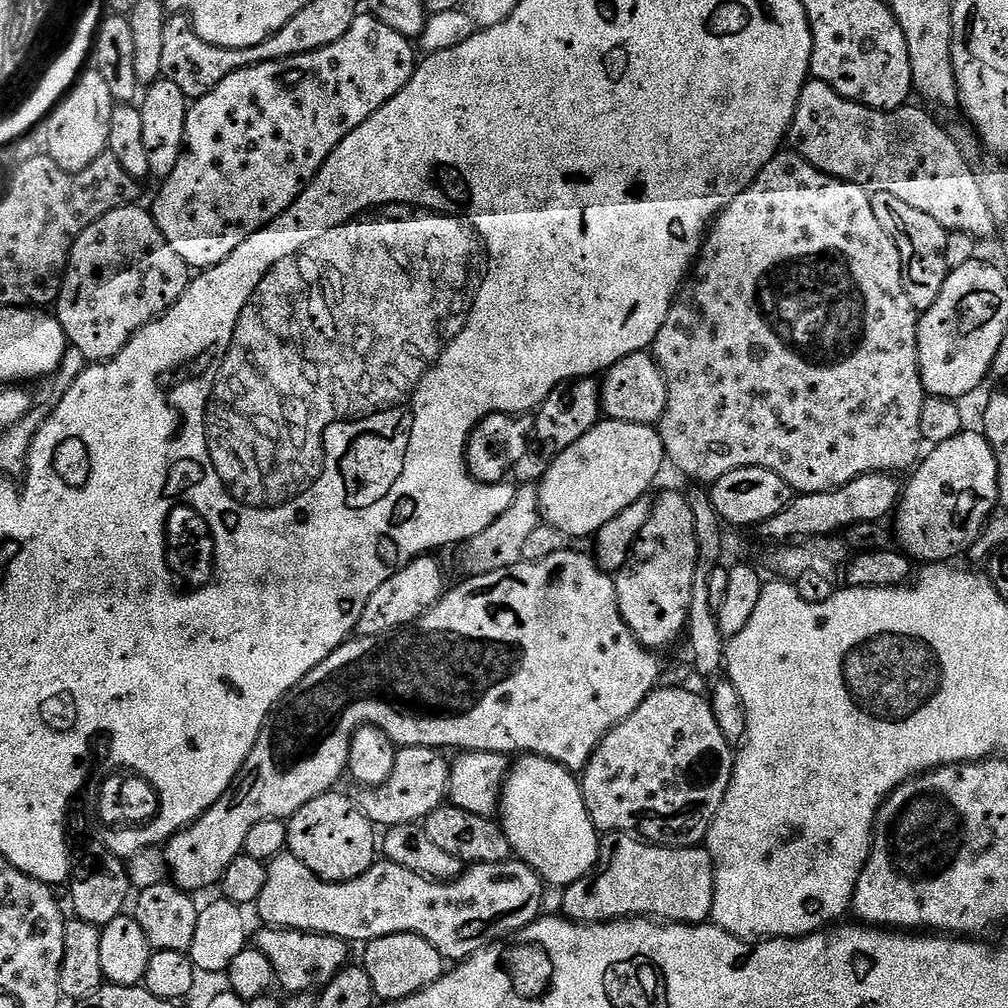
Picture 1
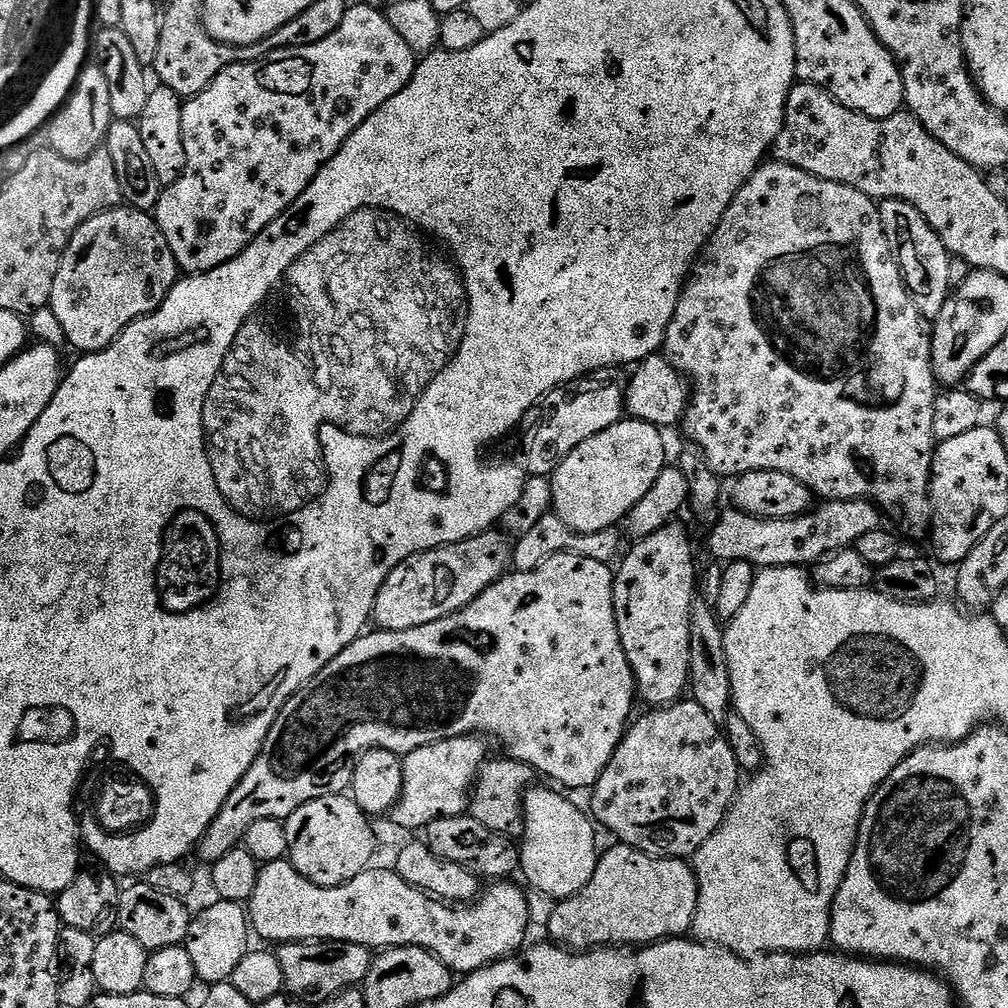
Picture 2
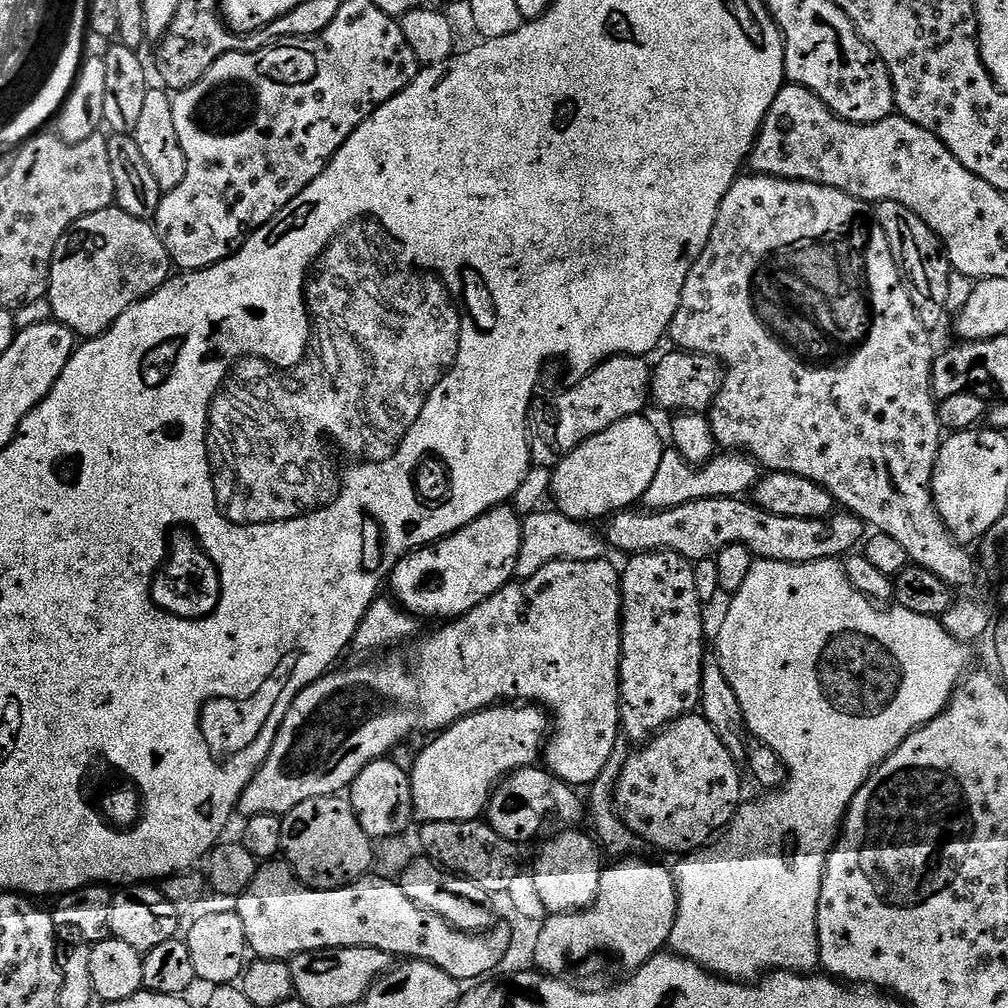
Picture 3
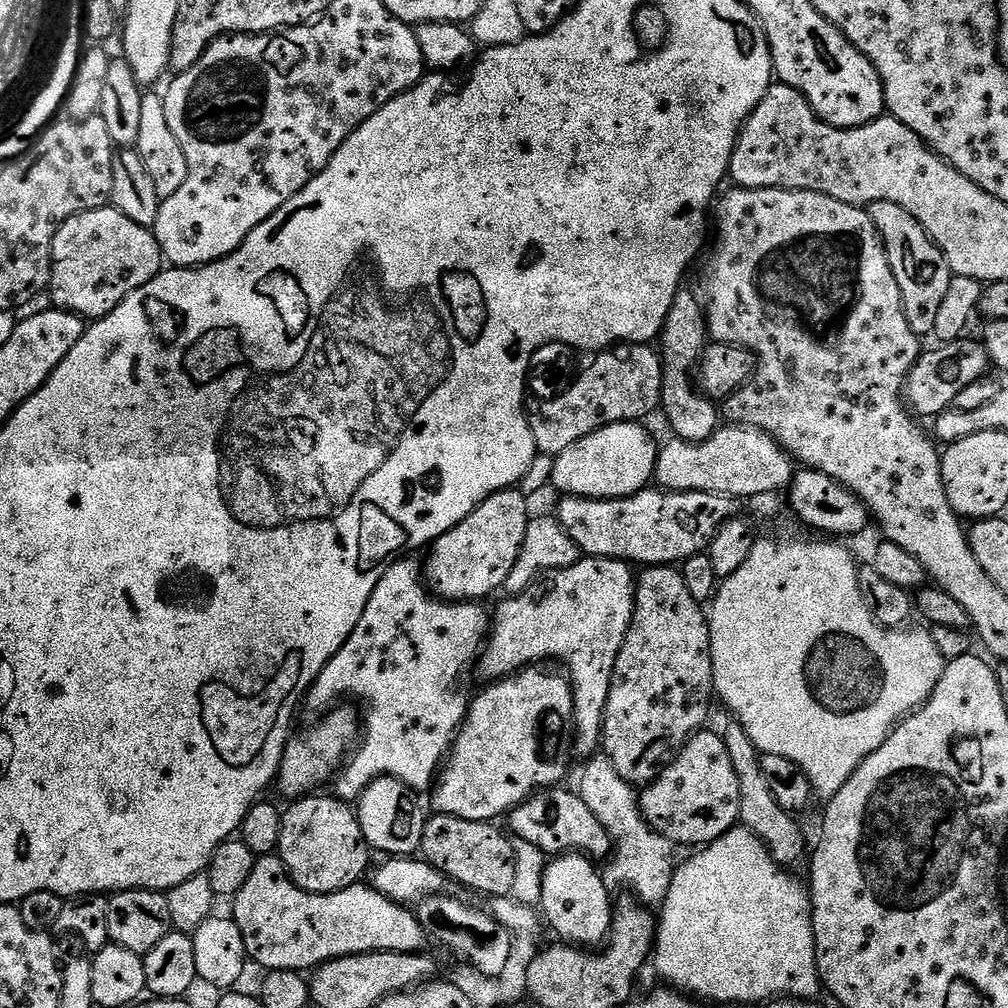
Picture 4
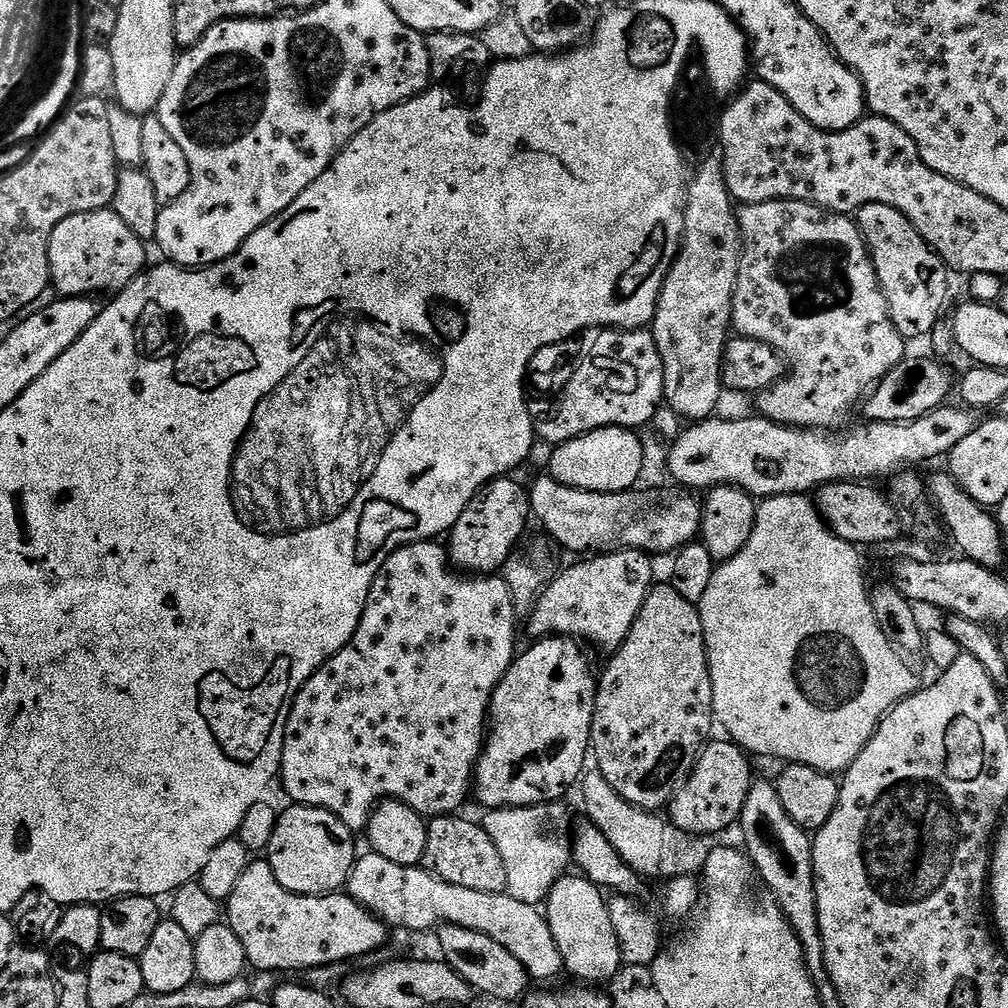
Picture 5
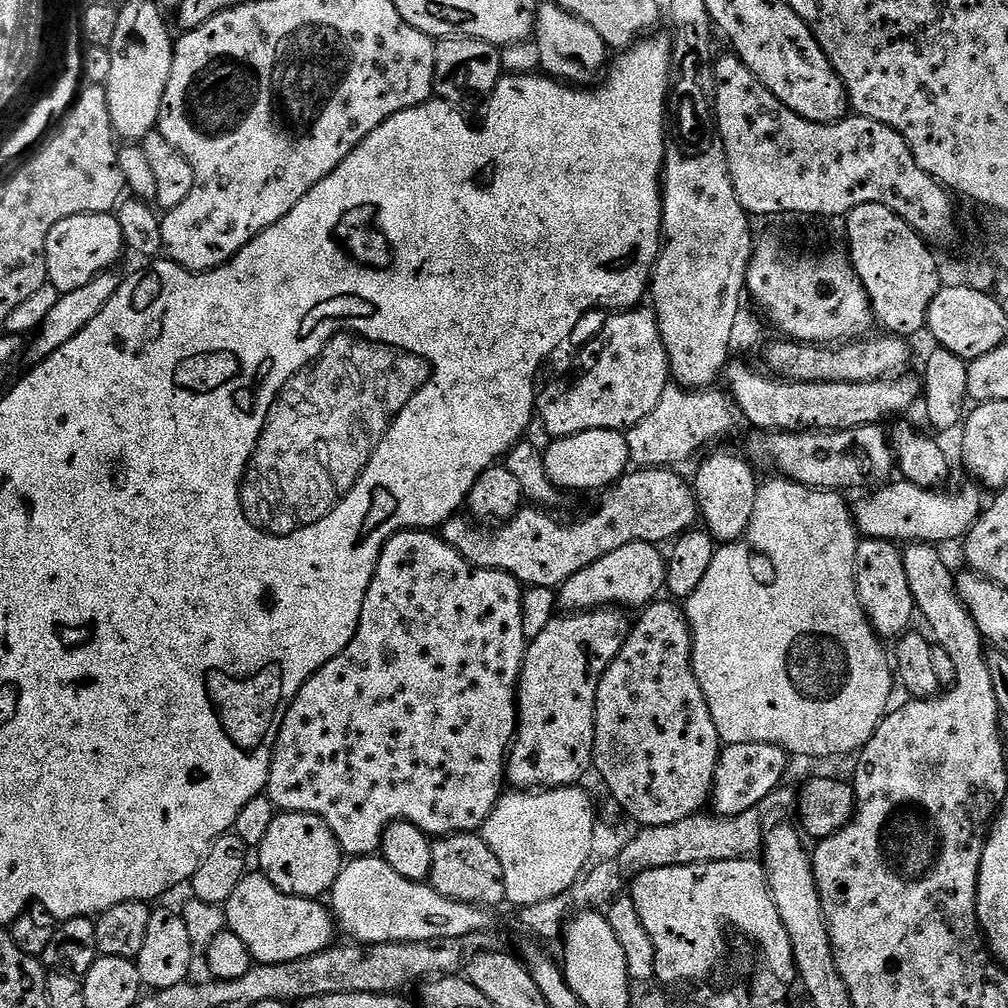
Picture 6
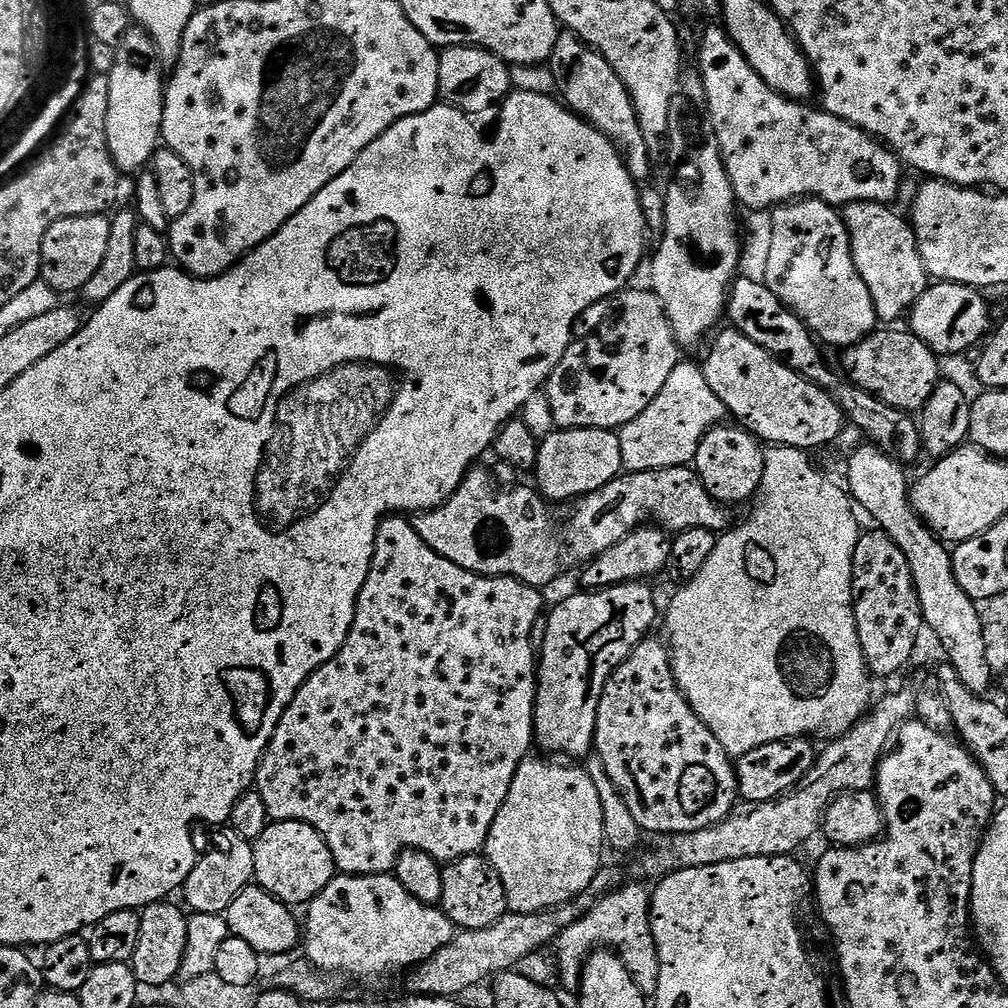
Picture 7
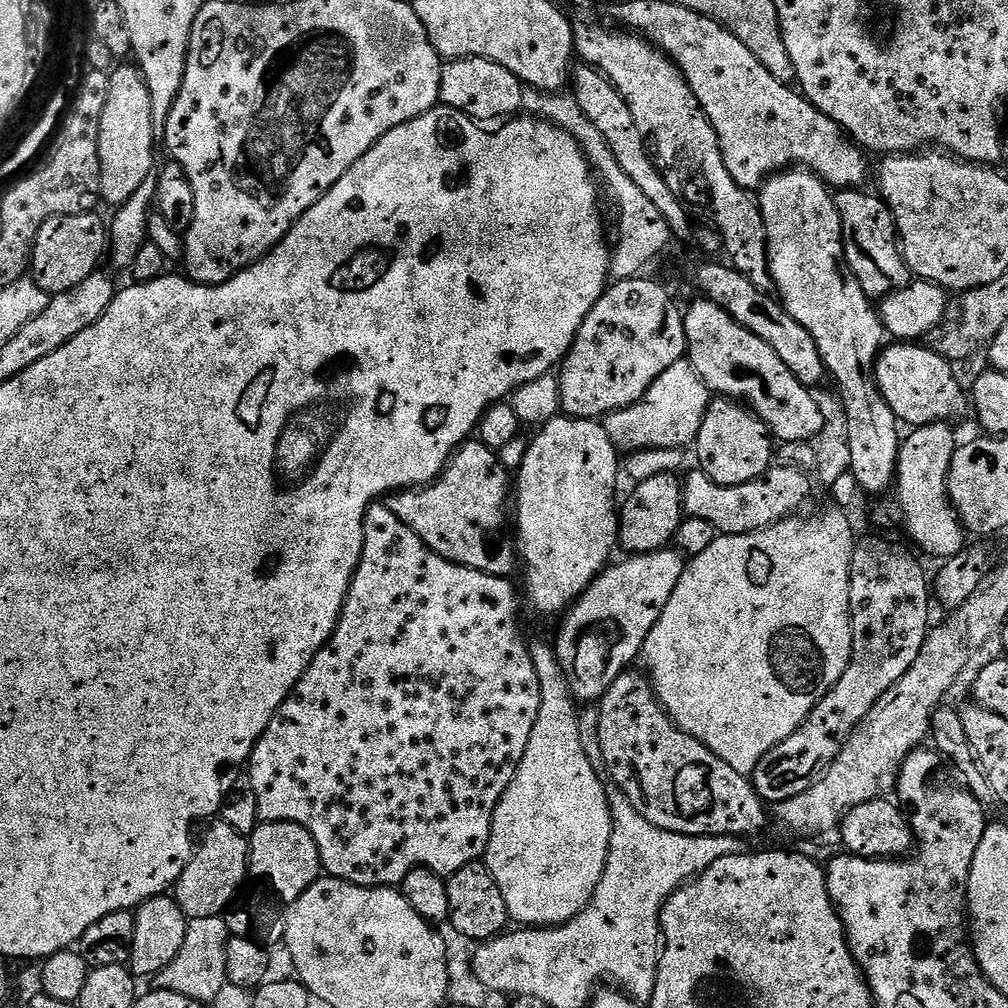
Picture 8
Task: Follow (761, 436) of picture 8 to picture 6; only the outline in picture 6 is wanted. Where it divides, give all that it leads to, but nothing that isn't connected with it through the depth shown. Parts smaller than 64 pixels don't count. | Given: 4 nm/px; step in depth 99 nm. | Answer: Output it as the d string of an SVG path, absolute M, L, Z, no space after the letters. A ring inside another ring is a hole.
M716 452L701 462L694 479L699 519L721 545L733 544L750 526L750 518L754 518L758 472L741 453L740 456L736 452Z

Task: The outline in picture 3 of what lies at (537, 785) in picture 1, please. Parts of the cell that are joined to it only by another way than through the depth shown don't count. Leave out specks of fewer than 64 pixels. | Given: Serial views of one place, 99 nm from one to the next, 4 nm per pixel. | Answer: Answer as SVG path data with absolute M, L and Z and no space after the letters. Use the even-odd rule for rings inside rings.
M560 830L553 840L546 841L536 860L536 869L531 873L545 913L578 912L590 908L596 900L602 871L601 853L597 841L589 833L588 837L576 831L580 830Z

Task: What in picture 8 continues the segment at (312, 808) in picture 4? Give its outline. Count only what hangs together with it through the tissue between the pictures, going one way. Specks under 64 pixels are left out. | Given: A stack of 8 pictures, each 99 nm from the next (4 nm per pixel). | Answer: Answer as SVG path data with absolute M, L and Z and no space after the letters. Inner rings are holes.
M261 822L256 825L248 842L248 880L256 883L273 901L297 900L315 880L321 879L320 851L314 838L294 822Z

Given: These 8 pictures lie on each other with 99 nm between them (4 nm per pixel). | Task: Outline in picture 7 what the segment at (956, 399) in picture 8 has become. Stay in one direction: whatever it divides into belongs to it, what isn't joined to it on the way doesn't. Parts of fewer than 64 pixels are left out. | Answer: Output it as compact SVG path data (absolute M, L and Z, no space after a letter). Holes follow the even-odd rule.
M877 330L865 340L859 340L853 348L847 349L843 356L842 368L852 383L869 392L871 396L877 396L882 402L901 408L903 412L909 414L921 411L942 380L941 361L936 353L930 350L930 346L926 346L926 342L922 342L908 330L904 332Z

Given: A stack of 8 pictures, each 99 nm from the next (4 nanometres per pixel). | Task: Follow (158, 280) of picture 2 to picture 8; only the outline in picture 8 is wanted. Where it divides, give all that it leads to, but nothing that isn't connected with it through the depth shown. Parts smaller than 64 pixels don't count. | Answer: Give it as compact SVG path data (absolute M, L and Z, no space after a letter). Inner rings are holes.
M96 212L55 216L44 223L36 235L32 247L31 278L50 294L69 292L98 271L107 248L108 224L105 217L103 220Z

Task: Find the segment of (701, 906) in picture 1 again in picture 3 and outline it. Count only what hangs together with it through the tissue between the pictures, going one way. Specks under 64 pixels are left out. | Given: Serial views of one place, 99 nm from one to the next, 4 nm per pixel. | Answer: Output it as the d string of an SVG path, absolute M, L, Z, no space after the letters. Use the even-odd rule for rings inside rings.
M624 858L605 867L600 874L598 894L590 908L578 912L558 912L549 915L539 925L540 933L536 936L536 949L532 960L539 971L553 978L572 976L596 976L604 972L608 964L621 964L627 970L635 970L652 956L659 956L665 951L672 927L676 921L678 902L676 901L676 877L673 869L663 868L660 864L651 864L648 860Z

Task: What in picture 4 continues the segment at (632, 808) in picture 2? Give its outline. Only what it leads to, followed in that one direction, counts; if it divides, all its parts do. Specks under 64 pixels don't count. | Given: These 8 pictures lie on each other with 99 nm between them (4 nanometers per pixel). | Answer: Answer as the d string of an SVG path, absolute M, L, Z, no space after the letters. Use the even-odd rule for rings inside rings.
M708 731L697 732L679 749L678 755L661 768L651 784L643 785L638 796L640 813L648 825L673 846L712 844L737 827L740 818L738 774L734 774L734 762L730 762L723 735L719 731Z

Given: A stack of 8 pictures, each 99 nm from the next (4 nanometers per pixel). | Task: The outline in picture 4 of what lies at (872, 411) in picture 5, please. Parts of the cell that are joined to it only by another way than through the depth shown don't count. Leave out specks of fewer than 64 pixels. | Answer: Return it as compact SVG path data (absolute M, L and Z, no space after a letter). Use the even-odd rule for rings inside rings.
M961 338L956 341L941 343L936 346L933 352L921 351L916 365L910 370L908 381L904 383L903 394L907 407L917 417L935 418L941 412L948 411L955 405L957 394L966 390L966 386L985 379L989 375L990 361L983 343L979 339L968 339Z

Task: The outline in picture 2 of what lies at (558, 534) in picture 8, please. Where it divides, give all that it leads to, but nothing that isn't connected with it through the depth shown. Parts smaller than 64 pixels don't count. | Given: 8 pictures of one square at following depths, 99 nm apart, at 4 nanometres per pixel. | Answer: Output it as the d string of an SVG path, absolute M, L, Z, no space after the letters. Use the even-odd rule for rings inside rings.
M625 418L614 426L594 434L565 458L550 479L552 508L574 533L596 532L615 528L628 511L654 486L666 466L665 433L645 420Z

